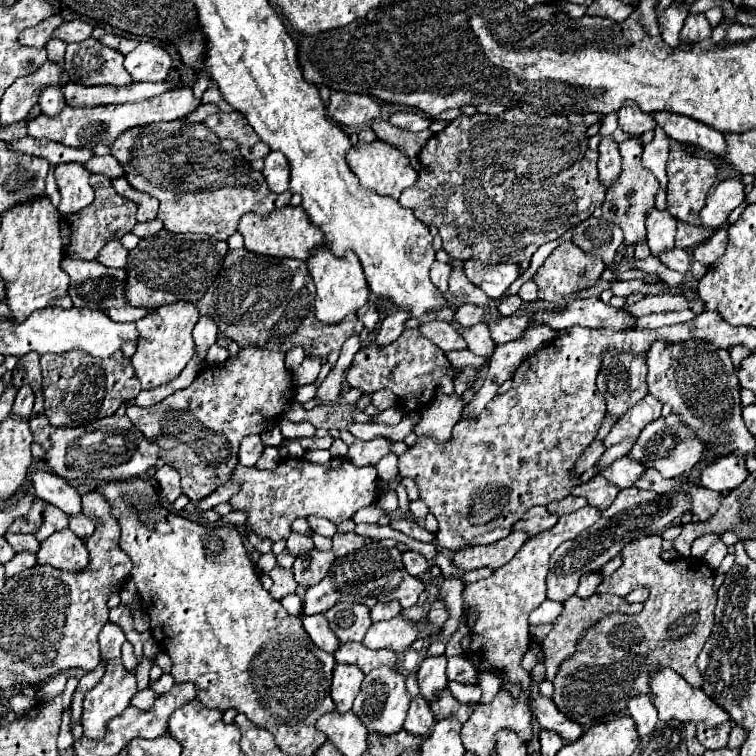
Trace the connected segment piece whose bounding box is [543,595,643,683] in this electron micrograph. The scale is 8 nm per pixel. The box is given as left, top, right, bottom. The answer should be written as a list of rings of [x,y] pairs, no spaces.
[[[573,595],[571,599],[563,601],[563,613],[557,617],[557,621],[553,623],[553,631],[543,639],[543,651],[547,651],[547,681],[553,683],[559,665],[571,657],[577,651],[577,643],[581,641],[581,635],[593,627],[593,623],[597,625],[605,615],[611,615],[615,611],[619,613],[639,613],[643,609],[643,603],[627,603],[623,597],[615,597],[615,595],[591,595],[589,599],[579,599],[577,595]]]

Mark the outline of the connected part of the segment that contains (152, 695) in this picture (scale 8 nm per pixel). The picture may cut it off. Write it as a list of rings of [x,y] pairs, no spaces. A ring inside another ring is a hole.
[[[147,687],[147,689],[135,693],[135,697],[131,699],[131,705],[135,705],[141,711],[149,711],[151,705],[155,703],[155,699],[157,699],[157,693],[151,687]]]

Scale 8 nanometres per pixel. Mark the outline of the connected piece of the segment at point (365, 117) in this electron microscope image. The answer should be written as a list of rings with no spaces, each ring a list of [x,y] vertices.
[[[337,91],[331,95],[329,101],[329,115],[341,125],[355,125],[363,127],[375,121],[381,113],[381,105],[371,95],[357,95],[357,93],[343,93]]]

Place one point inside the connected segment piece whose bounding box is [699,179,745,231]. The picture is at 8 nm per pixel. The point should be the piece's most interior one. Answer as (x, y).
(727, 195)

